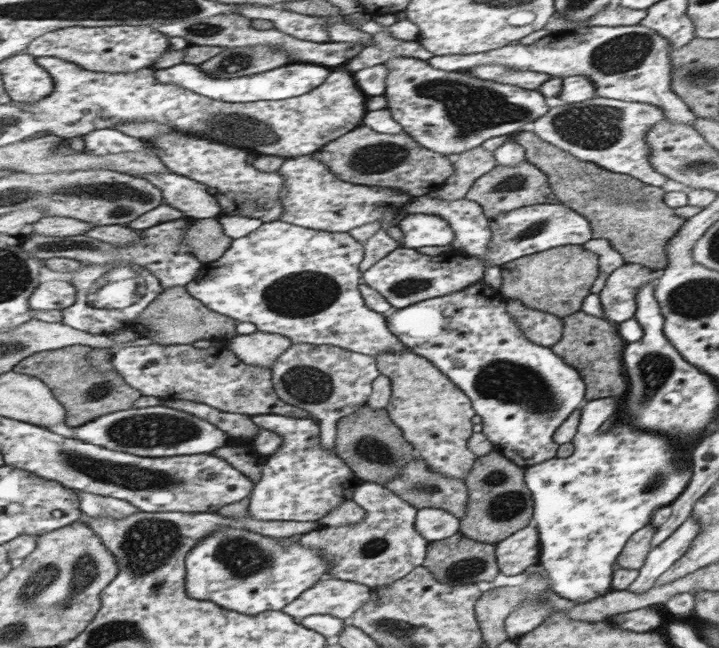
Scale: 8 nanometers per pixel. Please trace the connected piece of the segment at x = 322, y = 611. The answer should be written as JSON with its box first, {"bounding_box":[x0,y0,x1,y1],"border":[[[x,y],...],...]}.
{"bounding_box":[283,578,370,620],"border":[[[324,578],[295,602],[287,604],[283,611],[295,620],[310,615],[330,615],[348,620],[369,598],[370,590],[364,584]]]}

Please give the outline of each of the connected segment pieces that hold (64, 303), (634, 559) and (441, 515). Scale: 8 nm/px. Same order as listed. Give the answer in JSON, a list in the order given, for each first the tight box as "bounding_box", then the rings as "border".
[{"bounding_box":[31,281,78,311],"border":[[[51,281],[39,286],[31,303],[33,311],[56,311],[71,308],[78,300],[78,290],[74,283]]]},{"bounding_box":[618,524,657,570],"border":[[[650,524],[631,536],[630,541],[623,548],[622,554],[624,556],[618,558],[618,563],[622,568],[628,570],[640,570],[640,568],[643,568],[647,556],[653,549],[651,542],[656,530],[657,528]]]},{"bounding_box":[415,508,459,542],"border":[[[420,508],[415,528],[430,542],[459,532],[459,518],[440,508]]]}]

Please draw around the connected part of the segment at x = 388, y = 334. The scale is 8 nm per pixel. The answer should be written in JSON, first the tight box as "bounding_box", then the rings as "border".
{"bounding_box":[185,219,408,357],"border":[[[279,219],[262,223],[244,238],[232,239],[231,245],[218,260],[203,264],[204,272],[199,272],[200,280],[192,280],[192,284],[186,284],[185,288],[208,309],[239,323],[250,322],[262,332],[288,336],[291,344],[338,346],[372,357],[384,352],[406,352],[408,348],[391,331],[386,317],[367,308],[358,291],[362,283],[363,274],[359,268],[363,258],[364,244],[349,232],[312,230]]]}

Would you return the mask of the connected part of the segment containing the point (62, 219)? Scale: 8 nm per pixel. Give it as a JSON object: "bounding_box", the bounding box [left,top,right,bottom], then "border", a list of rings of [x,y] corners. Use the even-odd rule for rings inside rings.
{"bounding_box":[30,216,97,237],"border":[[[45,216],[42,220],[35,222],[30,229],[44,234],[44,236],[73,237],[86,235],[89,230],[97,225],[92,222],[84,222],[78,218],[68,216]]]}

